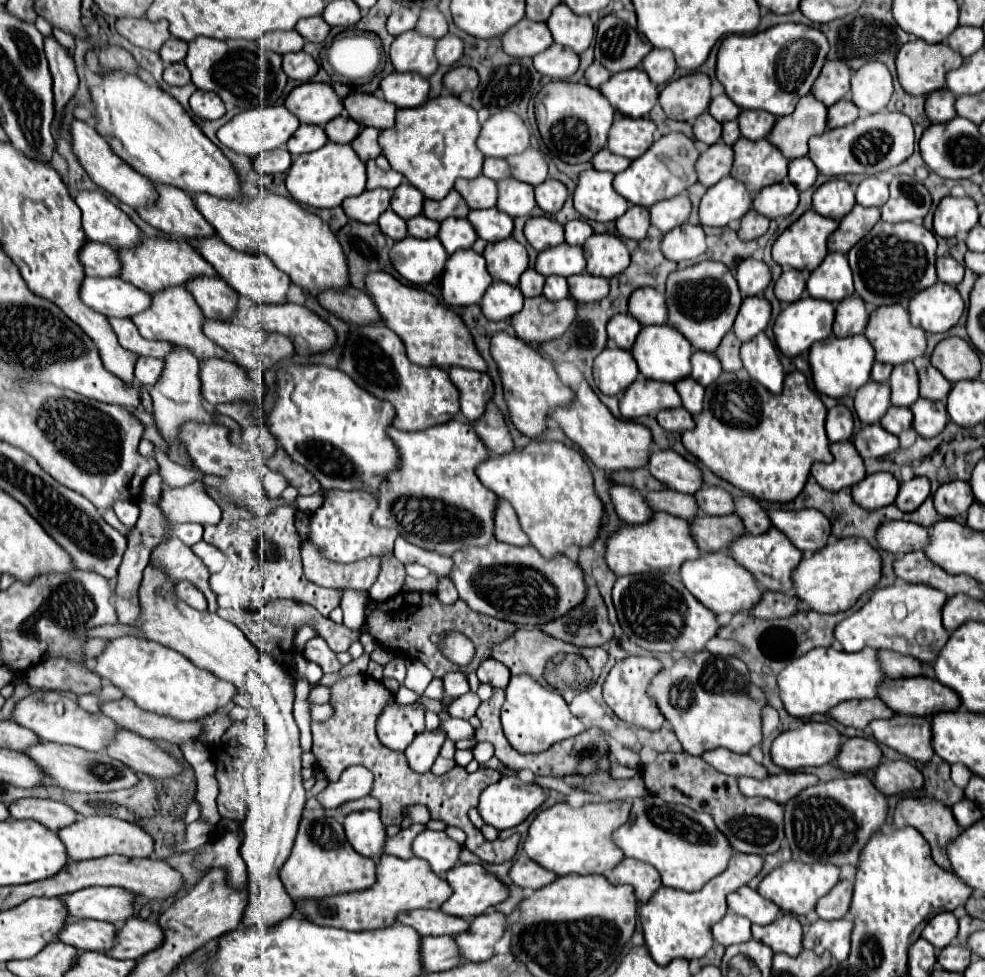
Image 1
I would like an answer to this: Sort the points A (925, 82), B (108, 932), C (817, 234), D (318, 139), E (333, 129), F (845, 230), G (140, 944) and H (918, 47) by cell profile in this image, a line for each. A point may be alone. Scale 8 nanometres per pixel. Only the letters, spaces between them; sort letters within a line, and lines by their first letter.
A H
B
C
D
E
F
G

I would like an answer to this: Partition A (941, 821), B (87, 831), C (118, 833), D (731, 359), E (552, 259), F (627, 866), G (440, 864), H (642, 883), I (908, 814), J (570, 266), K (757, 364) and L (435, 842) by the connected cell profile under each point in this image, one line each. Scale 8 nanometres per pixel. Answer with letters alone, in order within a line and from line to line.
A I
B C
D
E J
F H
G L
K

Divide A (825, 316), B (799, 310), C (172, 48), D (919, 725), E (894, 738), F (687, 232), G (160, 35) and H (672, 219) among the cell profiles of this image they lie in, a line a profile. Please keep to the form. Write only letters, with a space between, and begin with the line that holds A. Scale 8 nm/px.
A B
C
D E
F
G
H

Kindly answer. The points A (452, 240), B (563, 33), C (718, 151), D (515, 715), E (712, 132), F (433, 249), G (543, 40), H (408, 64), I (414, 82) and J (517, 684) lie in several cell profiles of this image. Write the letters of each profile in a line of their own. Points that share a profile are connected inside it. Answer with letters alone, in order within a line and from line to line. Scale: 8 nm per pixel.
A
B
C
D J
E
F
G
H
I

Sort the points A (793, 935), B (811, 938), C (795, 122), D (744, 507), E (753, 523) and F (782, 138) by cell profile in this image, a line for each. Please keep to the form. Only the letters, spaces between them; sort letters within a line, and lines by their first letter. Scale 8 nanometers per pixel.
A
B
C F
D E

